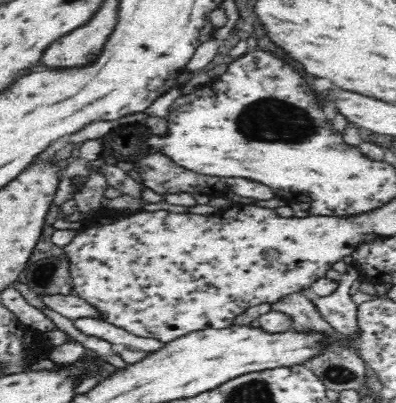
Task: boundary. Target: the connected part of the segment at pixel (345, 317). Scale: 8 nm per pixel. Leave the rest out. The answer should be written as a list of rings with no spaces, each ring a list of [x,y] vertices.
[[[349,266],[335,291],[326,297],[311,299],[325,321],[344,339],[357,339],[358,306],[351,300],[351,295],[357,285],[358,274],[357,267]]]

